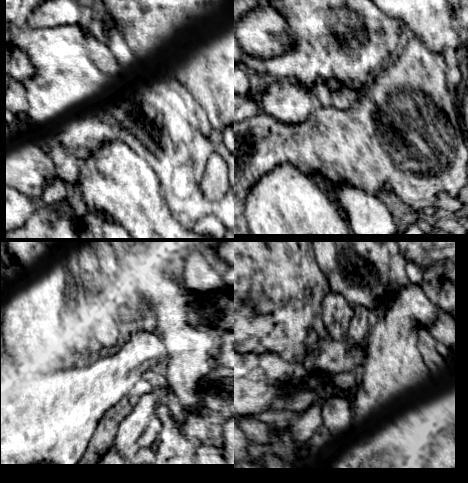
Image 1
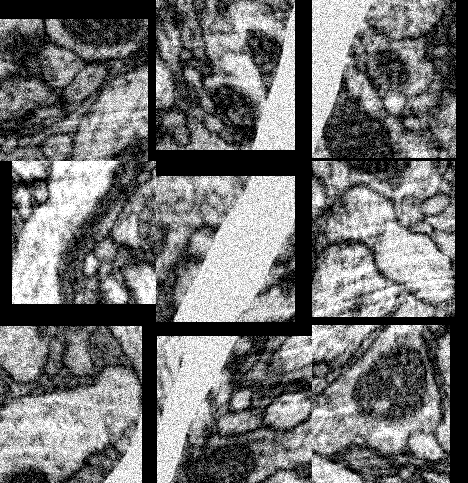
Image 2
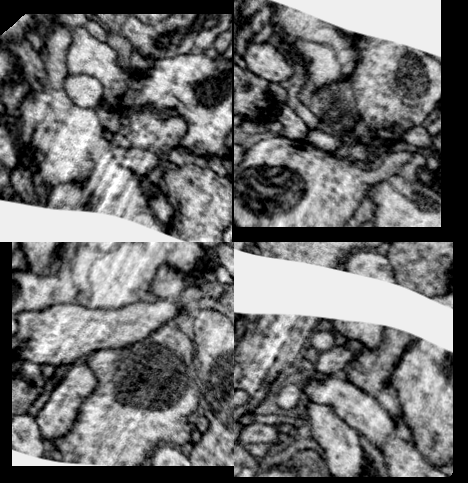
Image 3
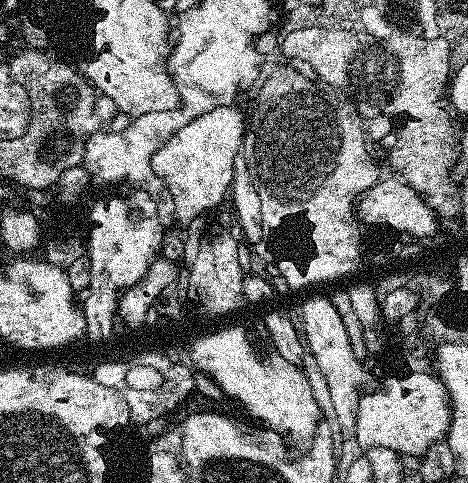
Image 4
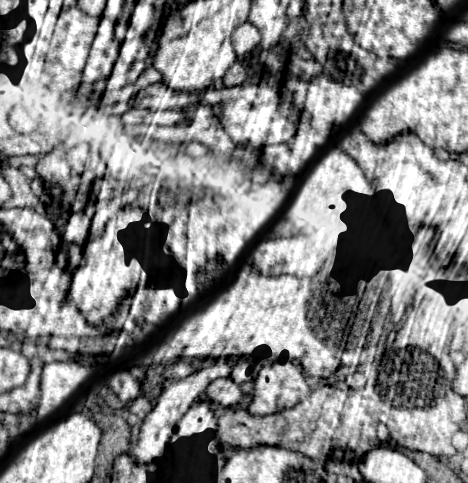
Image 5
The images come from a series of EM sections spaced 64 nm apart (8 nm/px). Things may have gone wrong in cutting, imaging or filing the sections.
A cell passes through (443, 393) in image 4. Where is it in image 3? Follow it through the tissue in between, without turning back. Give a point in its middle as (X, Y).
(413, 217)

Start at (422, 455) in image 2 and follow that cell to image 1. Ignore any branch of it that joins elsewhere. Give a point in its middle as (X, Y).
(445, 203)

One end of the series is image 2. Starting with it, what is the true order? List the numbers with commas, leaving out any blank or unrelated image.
2, 1, 3, 5, 4

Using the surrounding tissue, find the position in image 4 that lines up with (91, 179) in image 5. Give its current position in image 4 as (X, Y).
(158, 362)

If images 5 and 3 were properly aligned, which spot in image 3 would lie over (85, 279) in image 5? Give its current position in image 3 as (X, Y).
(338, 148)

